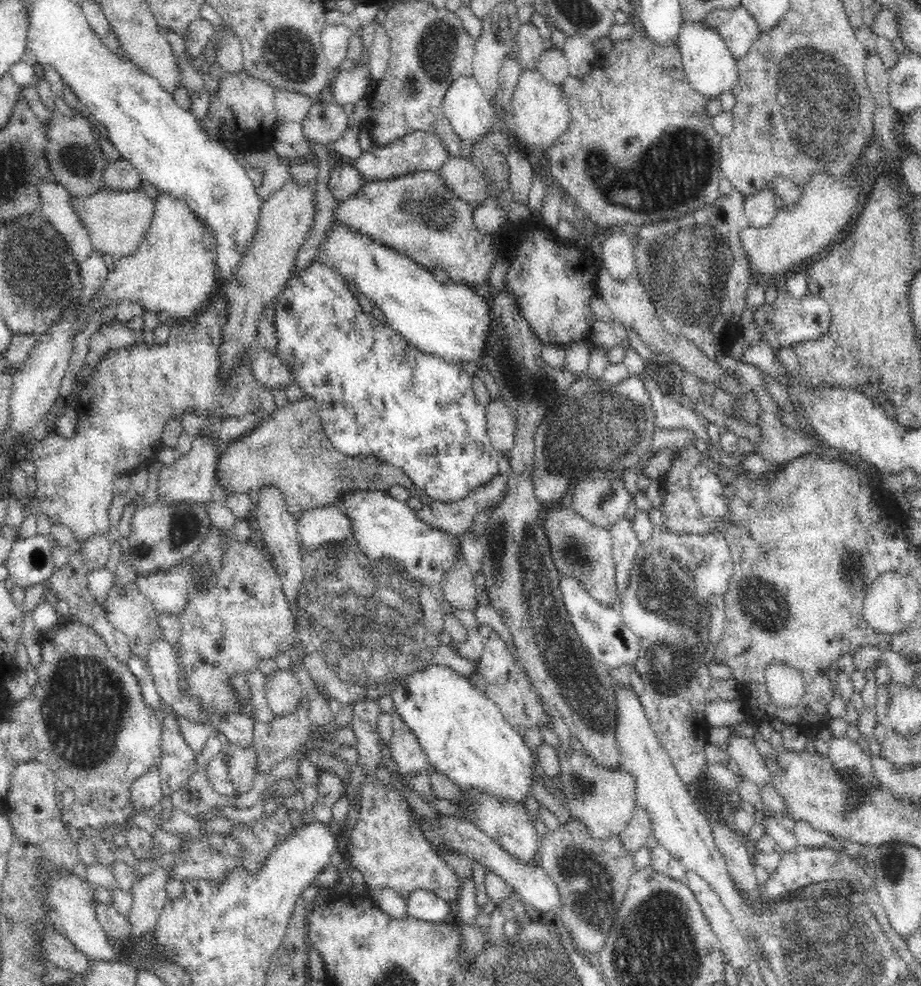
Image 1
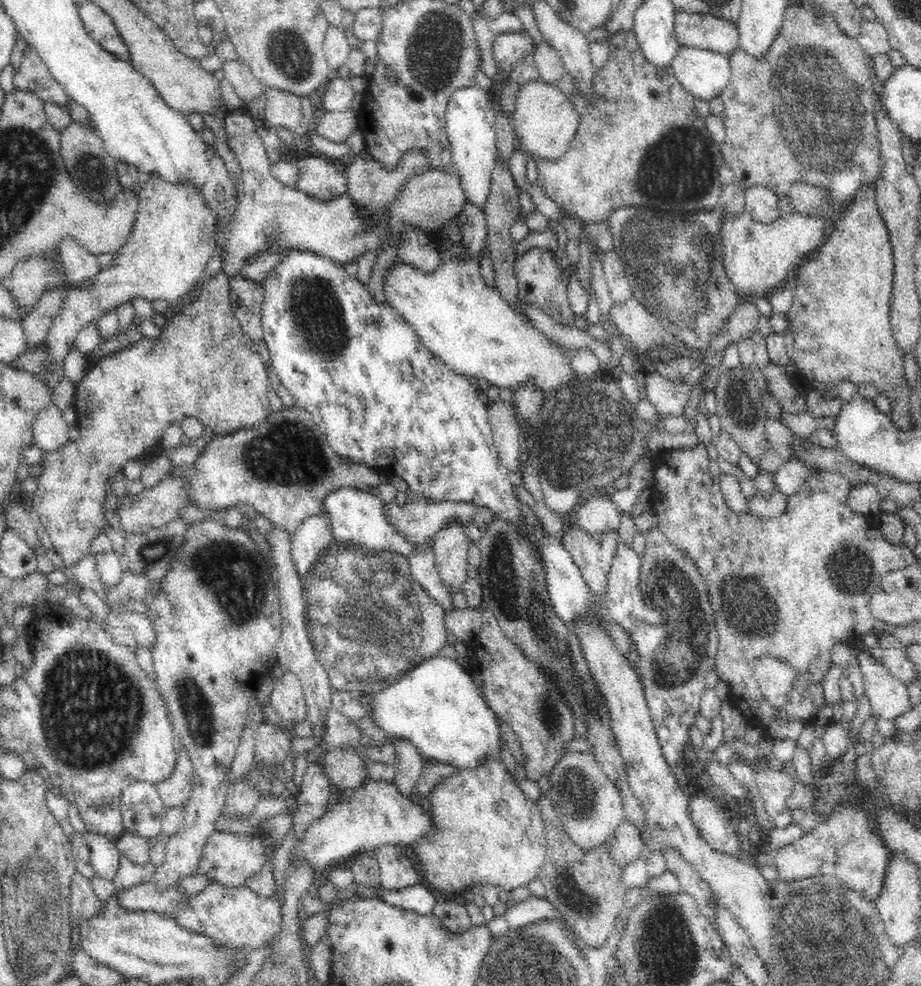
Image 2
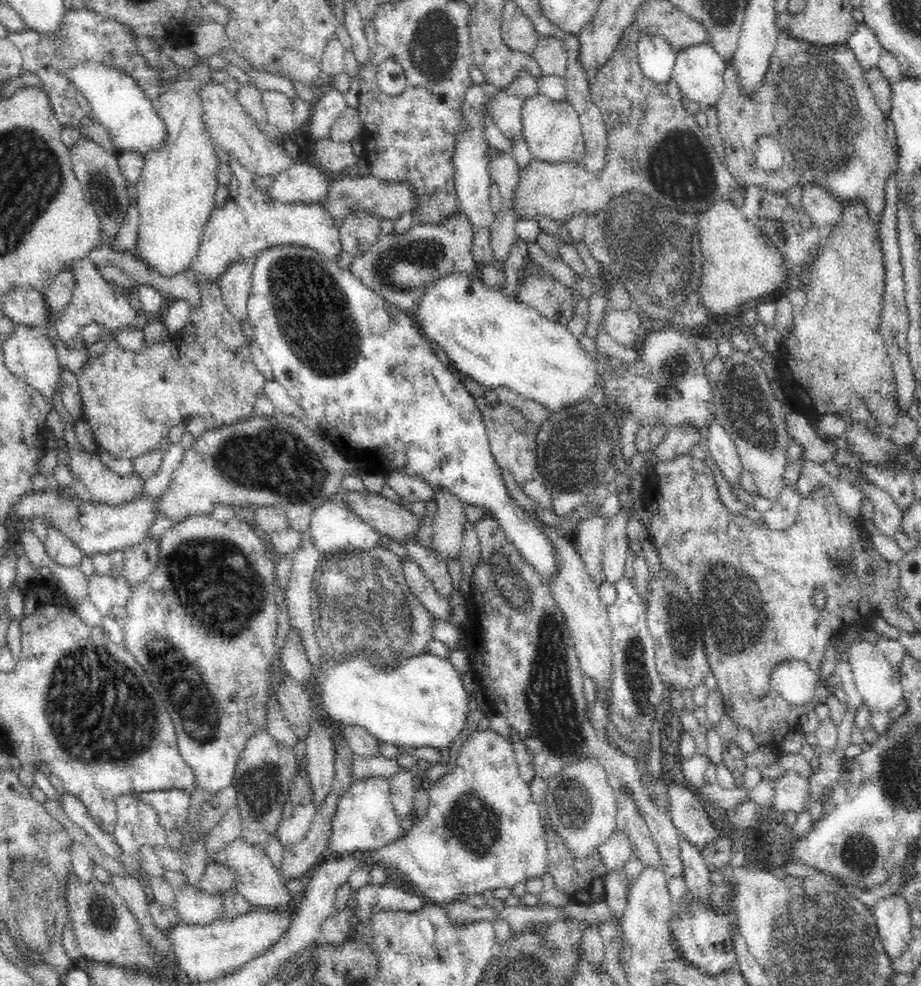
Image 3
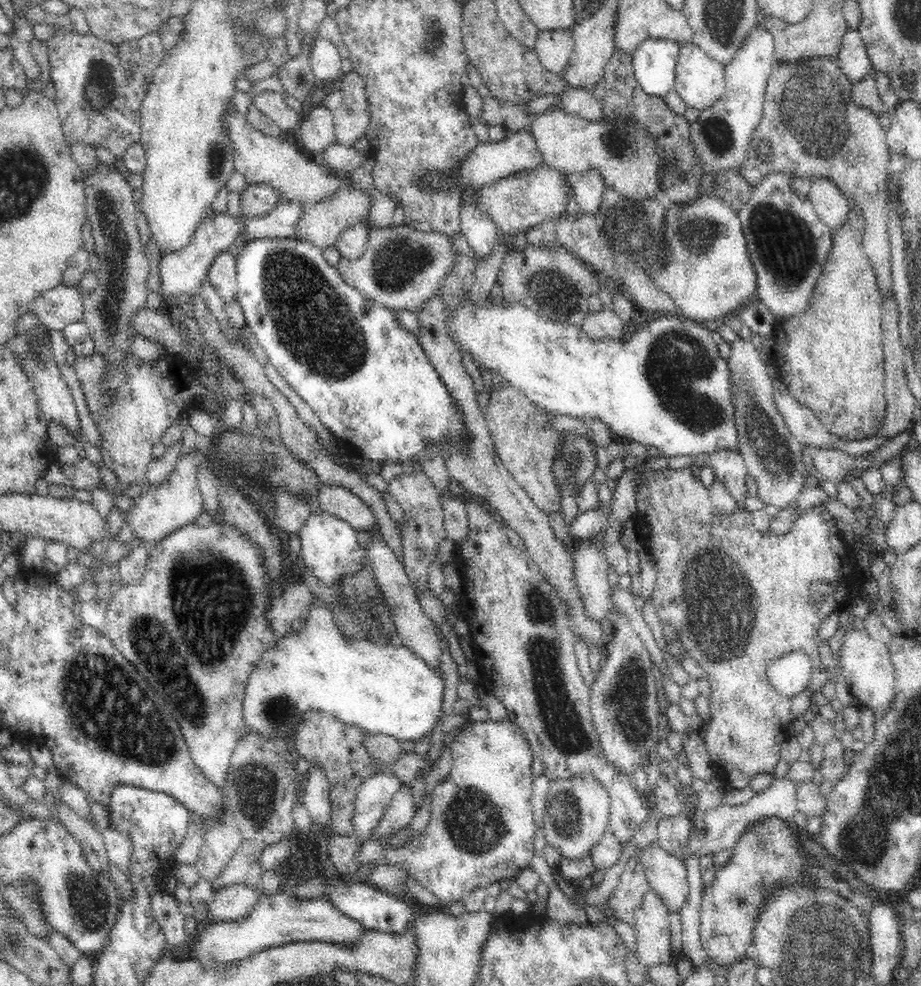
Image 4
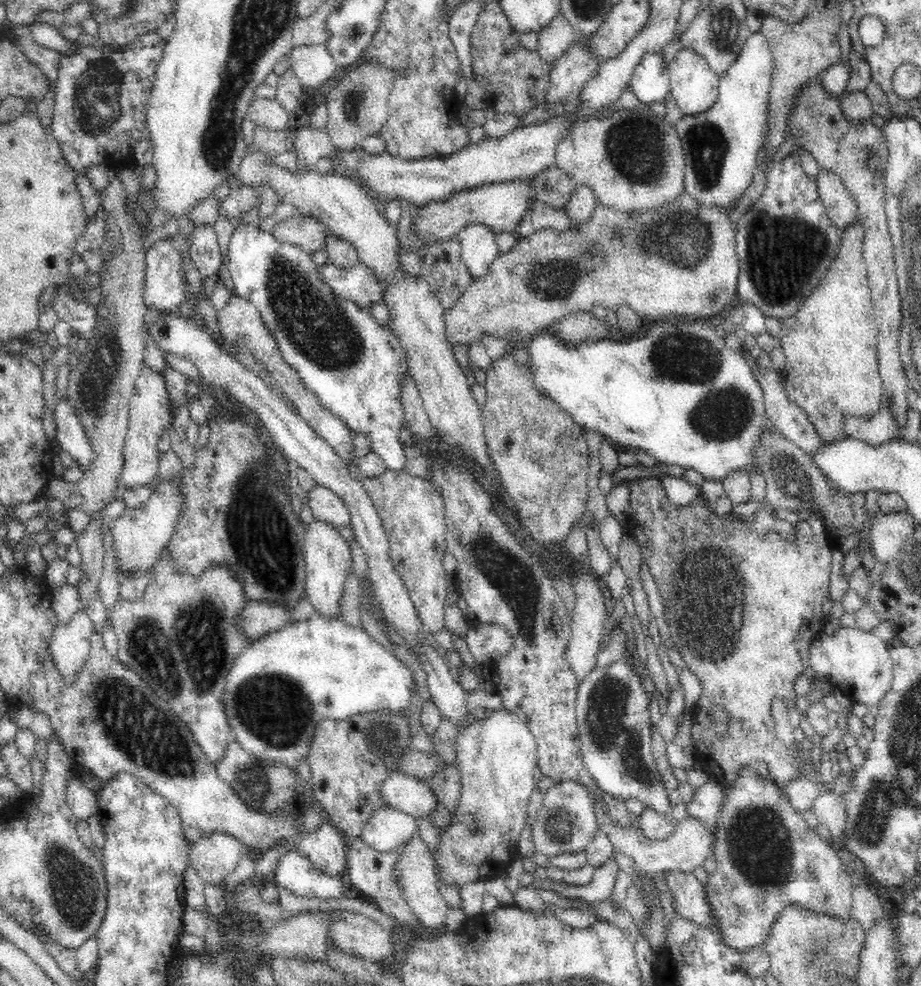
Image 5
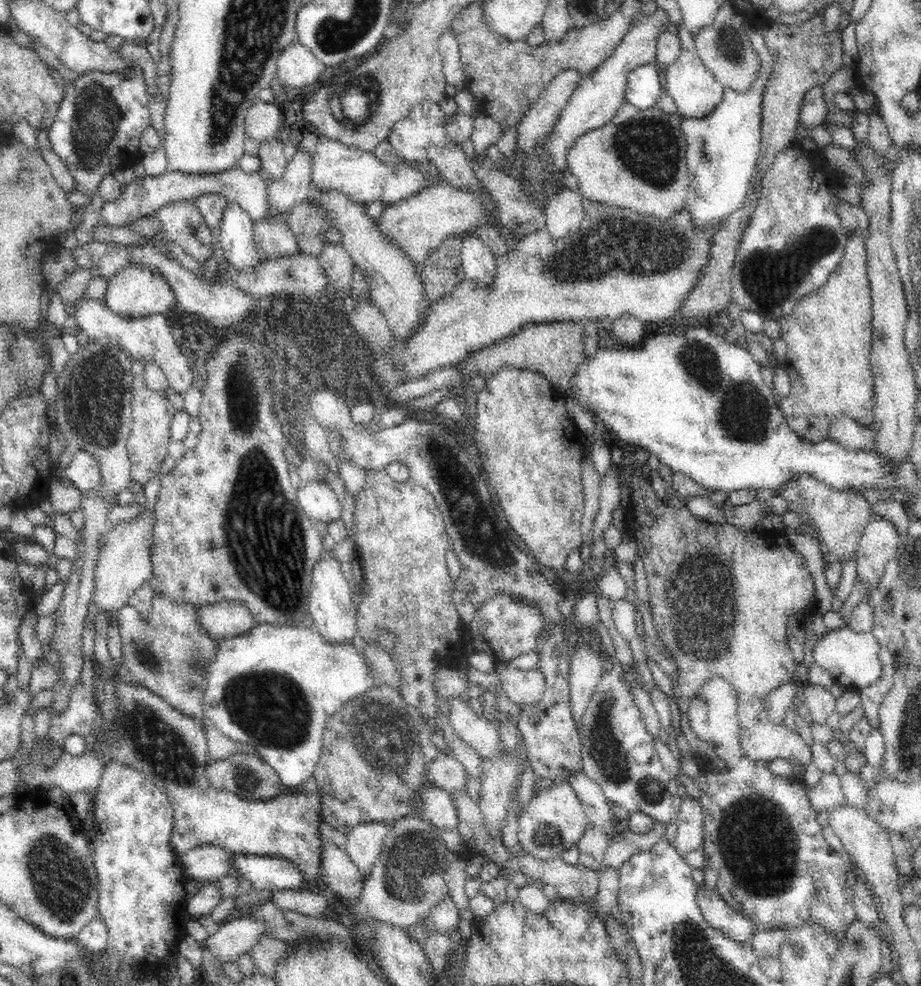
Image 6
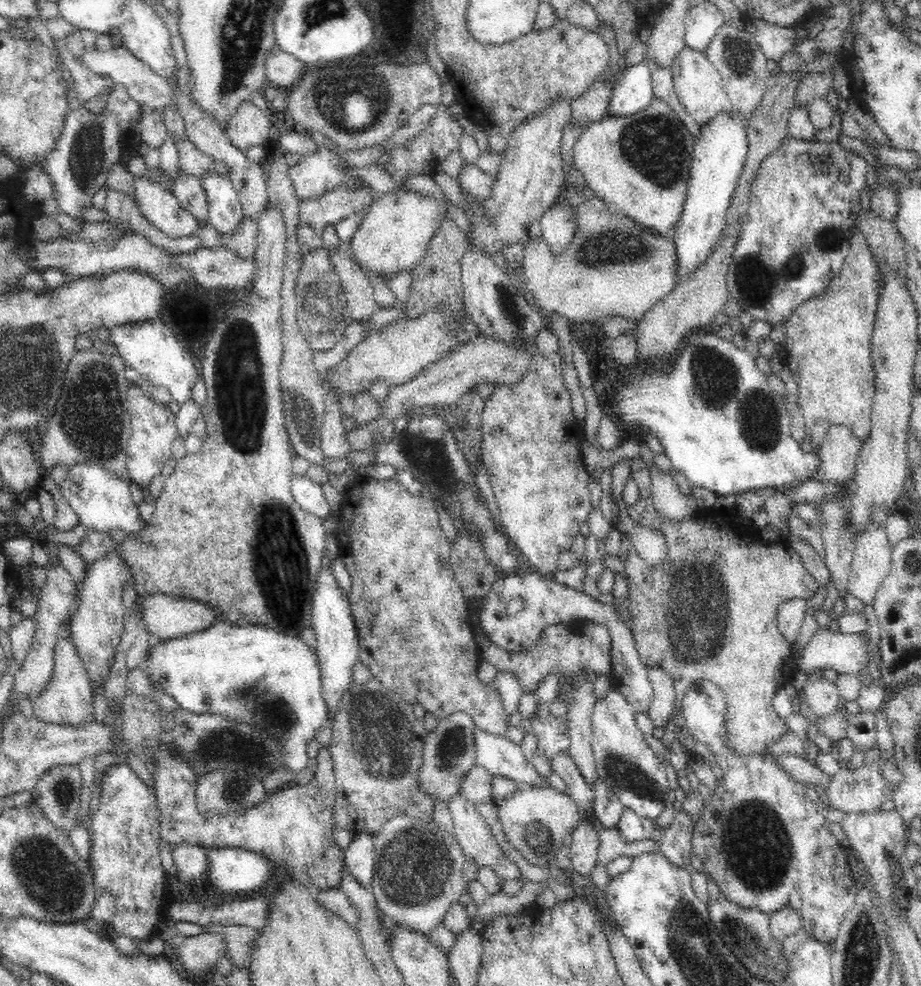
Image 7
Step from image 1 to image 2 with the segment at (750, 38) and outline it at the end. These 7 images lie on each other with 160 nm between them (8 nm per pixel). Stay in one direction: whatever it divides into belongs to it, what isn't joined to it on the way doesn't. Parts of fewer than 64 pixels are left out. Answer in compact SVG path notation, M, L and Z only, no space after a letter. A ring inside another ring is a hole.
M676 12L677 38L680 45L712 49L724 56L740 49L739 22L713 14Z

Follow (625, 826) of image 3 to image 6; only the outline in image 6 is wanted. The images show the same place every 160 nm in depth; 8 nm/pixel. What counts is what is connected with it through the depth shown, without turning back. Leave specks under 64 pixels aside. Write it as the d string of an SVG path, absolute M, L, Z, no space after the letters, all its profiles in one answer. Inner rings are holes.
M705 886L696 887L695 896L700 913L711 928L722 931L733 941L746 941L754 936L756 930L752 921L732 911L720 898L718 892L707 890Z

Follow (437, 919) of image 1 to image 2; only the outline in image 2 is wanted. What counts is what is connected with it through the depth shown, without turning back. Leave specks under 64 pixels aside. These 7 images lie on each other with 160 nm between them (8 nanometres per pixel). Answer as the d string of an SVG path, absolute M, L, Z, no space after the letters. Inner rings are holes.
M426 884L417 885L402 891L388 891L381 888L384 902L390 906L405 909L421 916L429 916L434 910L436 896L434 890Z

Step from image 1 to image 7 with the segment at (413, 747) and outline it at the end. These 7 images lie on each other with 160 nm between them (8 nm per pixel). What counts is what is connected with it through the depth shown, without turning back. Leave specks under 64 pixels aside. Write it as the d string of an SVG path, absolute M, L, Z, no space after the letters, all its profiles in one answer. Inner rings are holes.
M364 829L353 833L352 842L344 850L345 865L367 889L372 884L374 874L375 842L376 836Z

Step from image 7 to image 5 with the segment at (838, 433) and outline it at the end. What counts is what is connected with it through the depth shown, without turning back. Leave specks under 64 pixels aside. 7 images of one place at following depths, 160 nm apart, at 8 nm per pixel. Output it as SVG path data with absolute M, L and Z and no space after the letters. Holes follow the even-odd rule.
M884 399L880 411L873 418L849 417L845 422L845 430L847 430L849 437L876 447L899 439L901 425L898 421L899 418L893 410L891 400Z

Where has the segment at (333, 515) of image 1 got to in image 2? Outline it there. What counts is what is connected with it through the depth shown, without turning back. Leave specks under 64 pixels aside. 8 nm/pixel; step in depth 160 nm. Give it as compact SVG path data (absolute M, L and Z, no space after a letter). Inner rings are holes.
M315 514L306 518L292 534L292 557L294 567L304 580L314 566L318 553L330 543L336 542L332 533L332 520L329 514Z

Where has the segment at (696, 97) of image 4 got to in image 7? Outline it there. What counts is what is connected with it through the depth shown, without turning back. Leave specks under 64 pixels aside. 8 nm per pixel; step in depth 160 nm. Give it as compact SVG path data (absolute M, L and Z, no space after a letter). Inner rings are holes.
M686 46L676 55L669 68L674 77L675 96L700 126L719 112L732 109L730 96L723 87L722 75L704 52Z

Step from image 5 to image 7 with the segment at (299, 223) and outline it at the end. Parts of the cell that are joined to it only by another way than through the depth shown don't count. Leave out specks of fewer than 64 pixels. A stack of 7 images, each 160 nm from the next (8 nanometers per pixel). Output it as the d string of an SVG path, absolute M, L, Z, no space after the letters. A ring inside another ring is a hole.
M246 217L240 226L238 232L230 238L223 238L220 235L220 245L228 247L232 252L240 255L242 258L249 259L254 257L258 246L260 246L260 225L255 217Z

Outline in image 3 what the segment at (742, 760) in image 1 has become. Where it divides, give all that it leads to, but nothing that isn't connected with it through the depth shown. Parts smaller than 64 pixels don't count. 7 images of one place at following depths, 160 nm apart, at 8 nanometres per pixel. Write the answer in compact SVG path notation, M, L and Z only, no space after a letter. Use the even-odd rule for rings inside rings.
M785 771L774 779L772 786L774 790L772 807L777 811L777 815L789 811L800 814L804 810L809 789L808 779L795 771Z

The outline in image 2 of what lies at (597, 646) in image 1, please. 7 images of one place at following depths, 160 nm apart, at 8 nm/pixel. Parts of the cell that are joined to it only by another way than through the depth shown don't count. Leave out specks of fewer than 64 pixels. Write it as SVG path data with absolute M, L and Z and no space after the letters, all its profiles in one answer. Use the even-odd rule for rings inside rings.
M291 249L282 264L264 280L262 290L262 330L274 372L292 394L294 406L311 415L334 453L370 468L388 468L407 484L408 490L417 497L425 496L428 502L474 503L479 508L490 508L492 517L513 520L522 535L536 535L544 559L549 598L558 616L572 628L591 616L599 626L597 630L601 628L610 634L610 626L600 614L600 596L590 589L560 540L543 536L539 528L521 530L519 498L513 495L507 477L509 470L502 464L493 442L488 404L479 400L475 381L448 369L426 350L405 320L387 304L376 302L366 285L328 257Z

